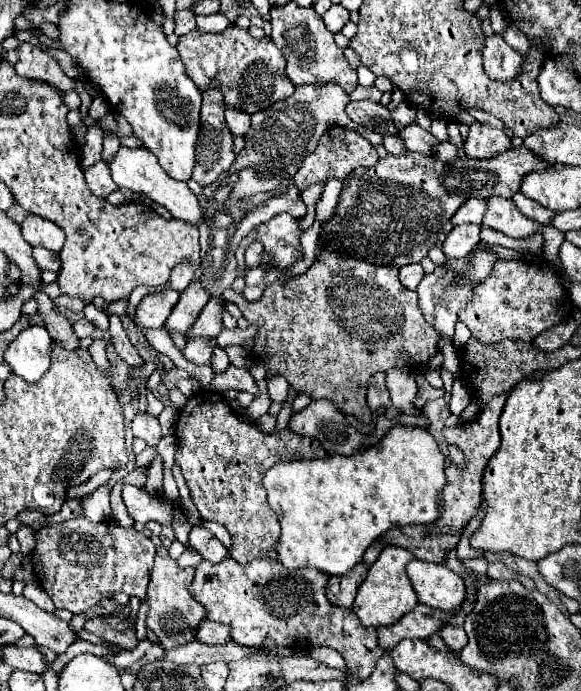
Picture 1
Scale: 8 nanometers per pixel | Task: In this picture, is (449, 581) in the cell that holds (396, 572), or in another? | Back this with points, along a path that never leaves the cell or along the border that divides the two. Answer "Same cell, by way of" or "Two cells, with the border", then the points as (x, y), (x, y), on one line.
Two cells, with the border (415, 557), (407, 565), (406, 572), (408, 578), (410, 579), (410, 582), (412, 583), (412, 586), (414, 587), (414, 590), (416, 591), (419, 603)

